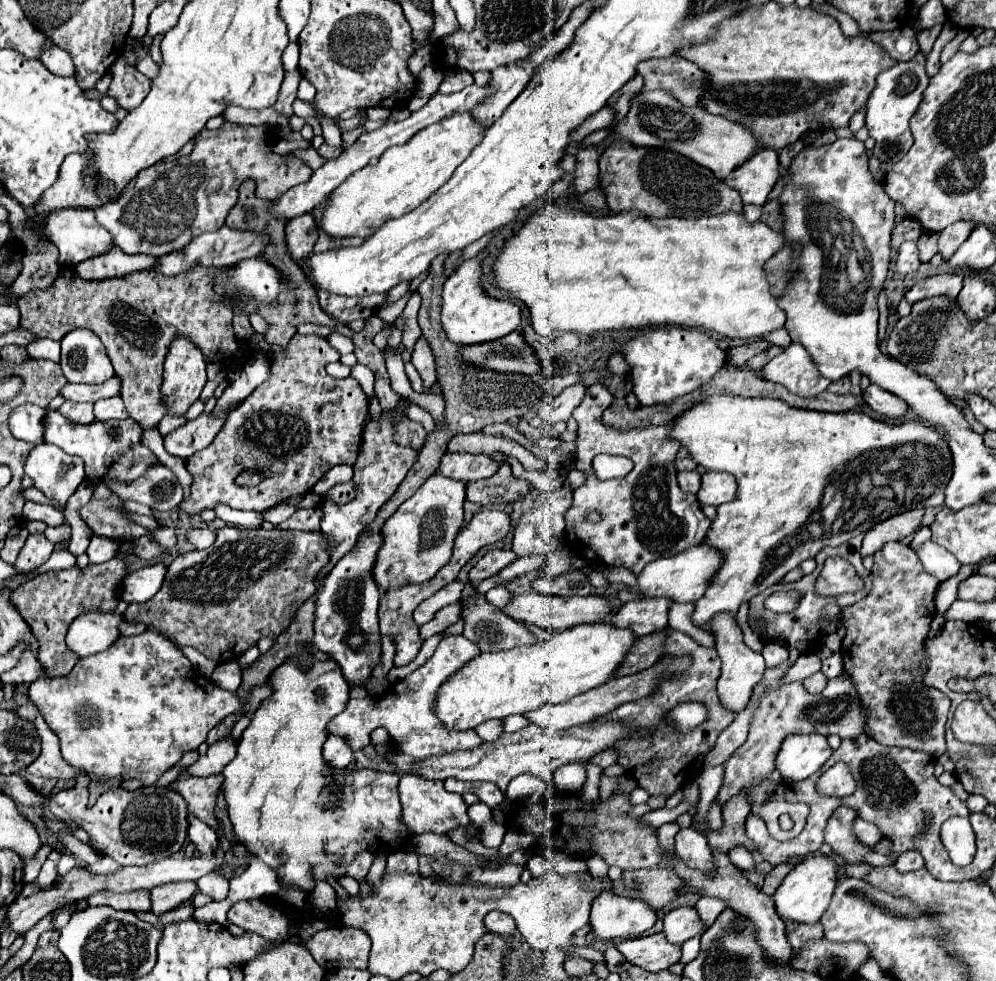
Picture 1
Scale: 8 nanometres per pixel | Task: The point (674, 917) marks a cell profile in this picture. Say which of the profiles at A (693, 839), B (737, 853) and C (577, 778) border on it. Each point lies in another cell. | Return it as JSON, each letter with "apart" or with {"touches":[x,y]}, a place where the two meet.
{"A":"apart","B":"apart","C":"apart"}

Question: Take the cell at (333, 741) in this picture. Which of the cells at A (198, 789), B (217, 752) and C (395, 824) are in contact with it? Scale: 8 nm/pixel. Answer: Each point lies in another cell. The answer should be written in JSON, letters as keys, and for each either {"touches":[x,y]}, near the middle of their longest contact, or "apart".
{"A":"apart","B":"apart","C":{"touches":[327,761]}}

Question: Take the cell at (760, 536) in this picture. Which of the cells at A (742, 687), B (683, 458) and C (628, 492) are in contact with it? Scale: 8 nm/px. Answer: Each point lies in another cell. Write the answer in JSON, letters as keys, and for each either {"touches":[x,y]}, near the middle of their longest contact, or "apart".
{"A":{"touches":[718,612]},"B":{"touches":[689,455]},"C":{"touches":[674,438]}}

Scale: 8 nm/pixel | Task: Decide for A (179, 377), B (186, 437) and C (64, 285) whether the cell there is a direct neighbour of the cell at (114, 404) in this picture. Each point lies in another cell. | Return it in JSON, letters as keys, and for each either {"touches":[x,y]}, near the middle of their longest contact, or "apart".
{"A":"apart","B":"apart","C":{"touches":[124,405]}}

